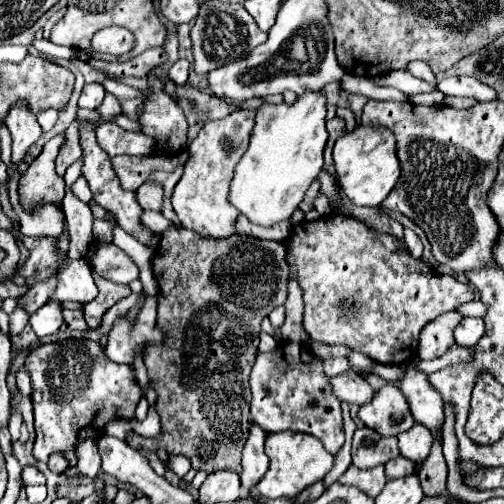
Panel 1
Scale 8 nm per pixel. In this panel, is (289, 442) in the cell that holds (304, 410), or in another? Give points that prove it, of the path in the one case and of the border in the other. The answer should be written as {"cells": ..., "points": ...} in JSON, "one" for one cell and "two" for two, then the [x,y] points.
{"cells":"two","points":[[267,434],[279,432],[307,433],[319,439],[326,448],[326,451],[334,456]]}

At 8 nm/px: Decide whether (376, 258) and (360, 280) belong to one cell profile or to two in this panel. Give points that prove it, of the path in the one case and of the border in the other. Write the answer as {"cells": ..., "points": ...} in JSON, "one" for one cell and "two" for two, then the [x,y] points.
{"cells":"one","points":[[363,265]]}

